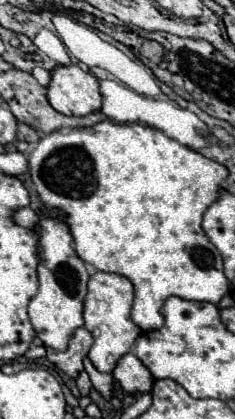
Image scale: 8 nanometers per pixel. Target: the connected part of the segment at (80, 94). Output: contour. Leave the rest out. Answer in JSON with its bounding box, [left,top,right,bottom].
[48,65,102,115]

